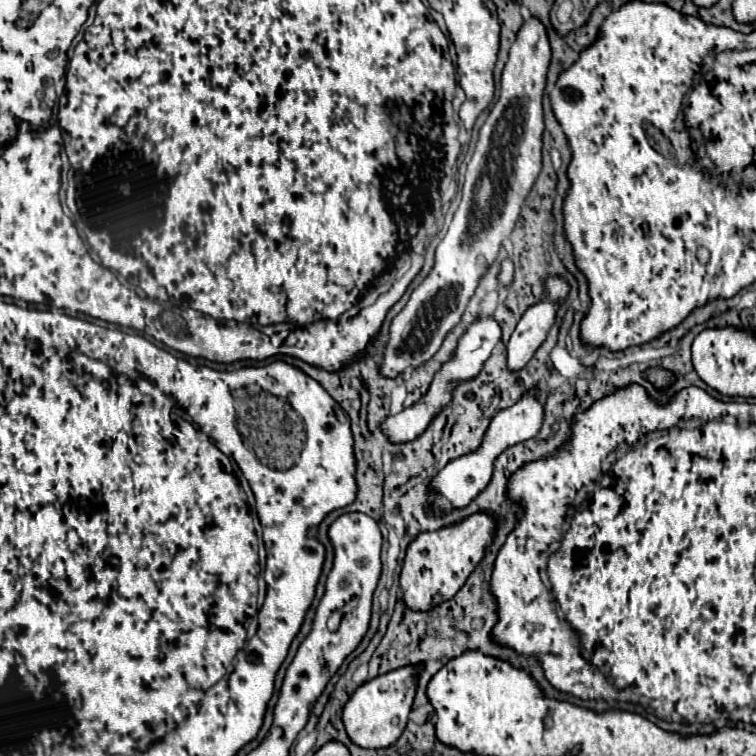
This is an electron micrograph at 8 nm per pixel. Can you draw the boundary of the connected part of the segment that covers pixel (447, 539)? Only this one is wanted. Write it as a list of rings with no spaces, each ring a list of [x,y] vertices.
[[[475,513],[461,523],[443,527],[433,533],[419,533],[407,547],[407,555],[401,571],[403,603],[411,611],[429,611],[443,601],[451,599],[467,581],[471,571],[479,565],[487,545],[495,533],[495,519],[483,513]]]

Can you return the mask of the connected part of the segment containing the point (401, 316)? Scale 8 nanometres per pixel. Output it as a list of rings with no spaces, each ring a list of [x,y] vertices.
[[[531,17],[519,29],[509,51],[509,61],[501,77],[501,97],[479,131],[475,153],[465,171],[463,197],[447,235],[435,249],[433,269],[423,283],[413,289],[407,305],[391,321],[389,343],[383,349],[383,363],[379,365],[383,377],[395,379],[409,369],[417,369],[439,351],[447,333],[459,323],[479,279],[497,259],[503,241],[513,231],[523,201],[541,171],[541,135],[545,129],[543,91],[549,61],[551,47],[545,27]]]

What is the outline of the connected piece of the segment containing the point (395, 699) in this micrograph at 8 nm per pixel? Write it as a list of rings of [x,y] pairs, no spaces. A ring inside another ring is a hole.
[[[401,667],[357,687],[357,691],[349,697],[341,713],[345,731],[355,745],[363,749],[381,749],[393,745],[399,739],[407,725],[407,717],[413,705],[417,675],[419,667]]]

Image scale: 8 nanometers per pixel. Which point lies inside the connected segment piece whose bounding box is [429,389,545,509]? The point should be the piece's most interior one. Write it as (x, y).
(461, 480)

